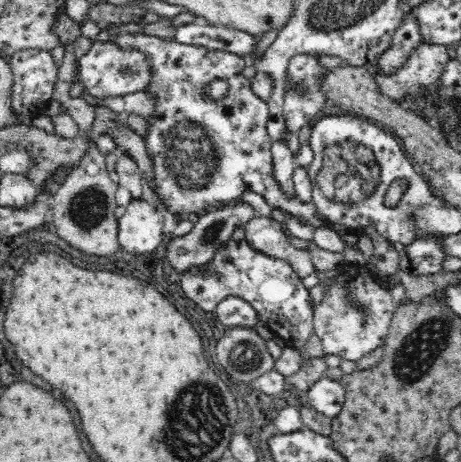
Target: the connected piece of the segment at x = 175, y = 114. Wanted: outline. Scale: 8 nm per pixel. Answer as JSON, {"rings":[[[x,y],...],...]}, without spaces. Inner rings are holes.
{"rings":[[[106,23],[101,26],[101,32],[108,32],[110,34],[109,40],[107,42],[111,43],[111,45],[117,45],[119,49],[123,51],[130,51],[131,49],[135,49],[135,51],[139,51],[139,53],[145,54],[147,57],[147,63],[149,63],[149,82],[147,82],[147,86],[145,86],[145,93],[151,97],[151,101],[153,101],[153,114],[146,119],[146,130],[143,135],[143,141],[145,141],[145,151],[149,153],[149,157],[151,157],[151,165],[153,165],[153,184],[151,184],[151,188],[155,192],[157,198],[159,200],[163,199],[163,206],[165,206],[166,210],[168,210],[174,216],[183,219],[186,217],[195,218],[199,214],[203,214],[209,210],[215,210],[217,208],[222,208],[223,206],[231,206],[236,204],[237,202],[241,202],[241,198],[245,193],[255,193],[265,199],[272,207],[274,208],[284,208],[287,212],[291,214],[299,214],[299,216],[303,216],[303,218],[307,219],[308,224],[313,226],[328,226],[333,230],[339,233],[339,236],[345,240],[348,249],[344,251],[342,254],[345,257],[346,263],[353,263],[363,265],[365,264],[365,255],[359,250],[359,247],[355,244],[359,240],[359,234],[357,231],[349,230],[349,227],[345,227],[343,225],[331,225],[325,217],[321,213],[319,213],[319,209],[317,209],[317,205],[315,203],[303,203],[299,200],[299,197],[295,196],[293,199],[287,199],[287,195],[281,191],[279,188],[279,183],[275,181],[274,173],[273,173],[273,159],[272,159],[272,144],[273,140],[271,135],[269,135],[267,128],[267,121],[270,117],[270,108],[268,106],[268,102],[263,99],[257,97],[253,90],[251,90],[250,81],[243,76],[243,69],[245,68],[245,61],[243,57],[239,57],[235,54],[231,54],[229,52],[225,52],[222,50],[211,50],[210,48],[205,48],[205,46],[191,46],[185,44],[175,43],[175,41],[166,41],[160,39],[155,36],[144,36],[137,35],[135,33],[125,34],[119,31],[119,26],[125,26],[123,24],[117,23]],[[221,79],[227,84],[227,94],[223,96],[223,98],[211,98],[206,92],[206,88],[210,82],[214,80]]]}

